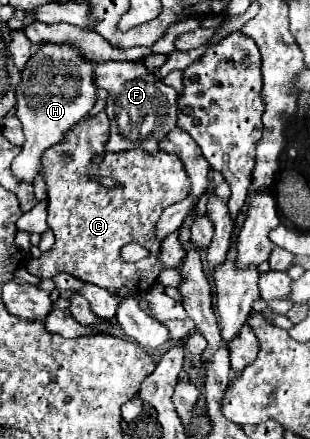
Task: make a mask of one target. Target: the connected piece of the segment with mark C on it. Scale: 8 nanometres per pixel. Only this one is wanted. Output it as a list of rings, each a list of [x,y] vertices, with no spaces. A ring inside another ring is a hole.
[[[103,110],[95,118],[85,116],[67,134],[67,138],[61,144],[43,152],[41,164],[43,164],[43,176],[47,182],[47,196],[49,196],[47,224],[55,234],[55,244],[51,250],[43,252],[39,258],[29,258],[25,262],[25,270],[39,278],[53,278],[61,272],[67,272],[83,282],[109,290],[115,296],[123,296],[123,298],[141,296],[157,282],[157,276],[163,270],[163,264],[159,260],[161,240],[155,234],[155,224],[167,206],[181,202],[183,198],[189,196],[189,176],[185,174],[183,162],[177,158],[177,154],[169,154],[169,152],[149,154],[141,148],[123,150],[123,152],[107,152],[105,150],[107,140],[109,140],[109,120]],[[65,152],[71,154],[71,162],[63,162]],[[97,156],[101,156],[103,162],[97,164],[95,162]],[[131,242],[145,246],[151,254],[139,262],[125,262],[121,258],[119,248]]]

